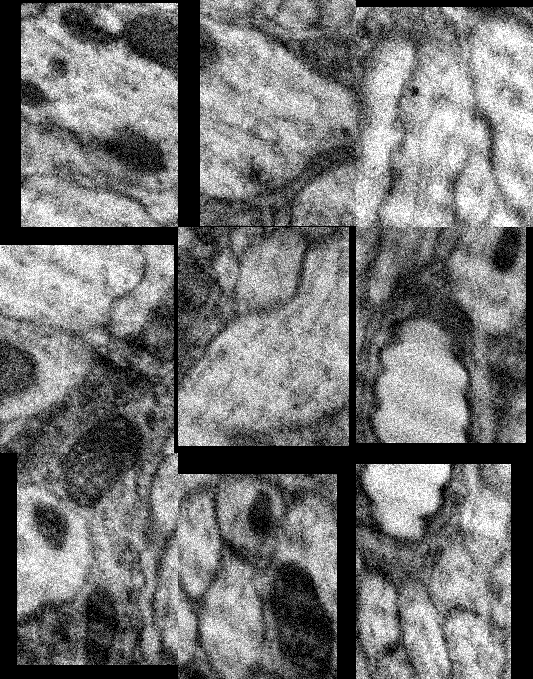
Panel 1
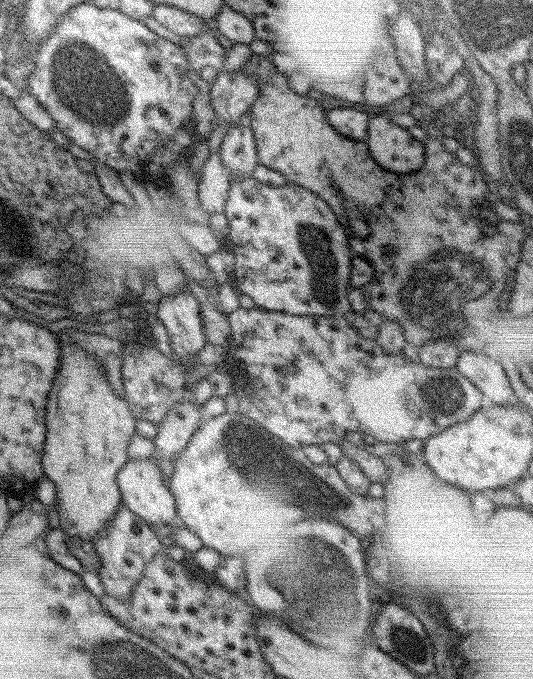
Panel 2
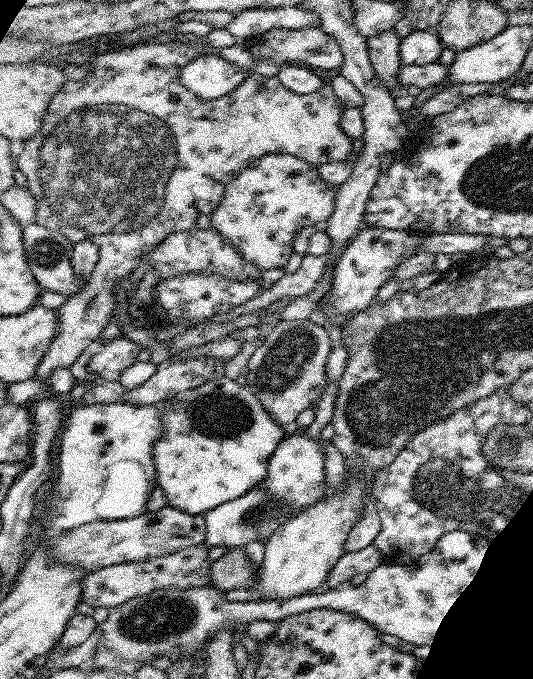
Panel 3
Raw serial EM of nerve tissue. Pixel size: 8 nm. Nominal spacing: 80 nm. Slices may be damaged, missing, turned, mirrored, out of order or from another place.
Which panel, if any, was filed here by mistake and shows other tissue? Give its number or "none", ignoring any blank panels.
1

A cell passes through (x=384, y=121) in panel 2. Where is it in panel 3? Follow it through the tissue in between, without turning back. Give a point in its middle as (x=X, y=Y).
(x=206, y=77)

